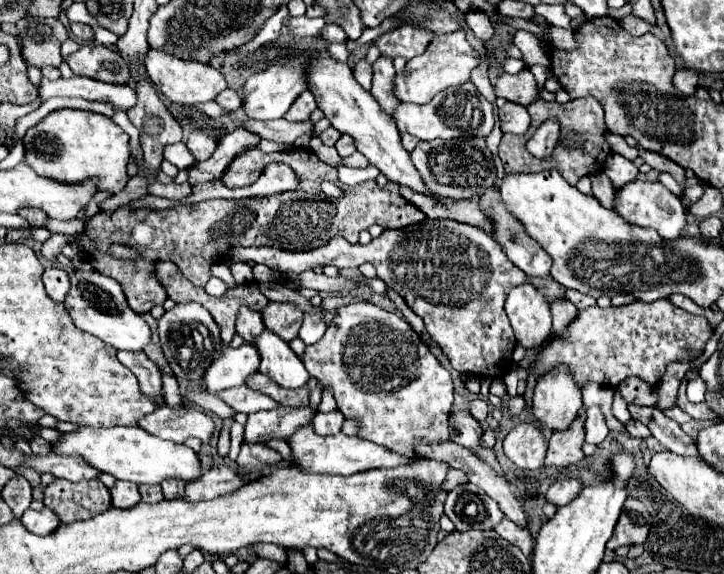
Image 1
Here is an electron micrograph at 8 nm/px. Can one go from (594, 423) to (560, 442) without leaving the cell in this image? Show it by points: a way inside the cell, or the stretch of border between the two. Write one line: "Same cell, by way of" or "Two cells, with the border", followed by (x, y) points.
Two cells, with the border (586, 408), (586, 417), (584, 422), (586, 442)

